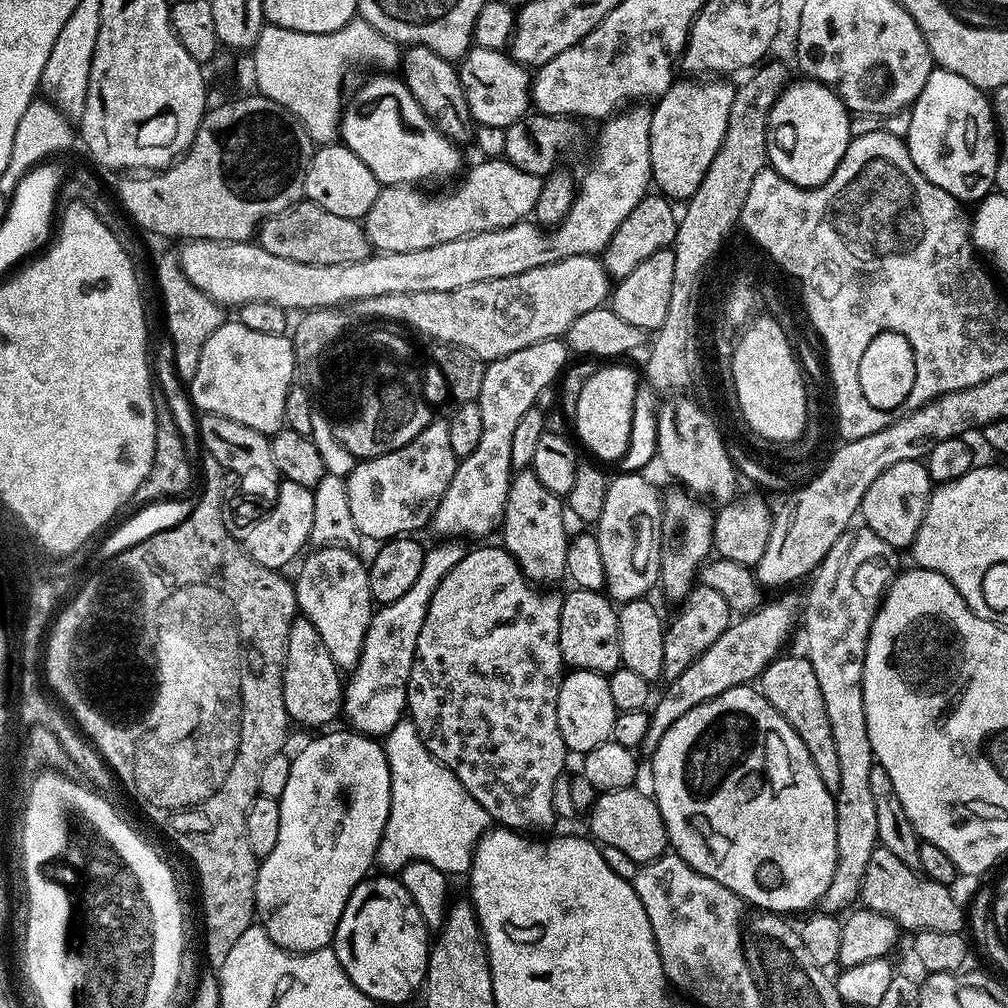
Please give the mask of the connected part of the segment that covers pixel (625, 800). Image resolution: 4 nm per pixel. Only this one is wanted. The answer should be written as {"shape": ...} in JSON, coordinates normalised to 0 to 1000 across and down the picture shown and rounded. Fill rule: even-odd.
{"shape":[[[628,780],[594,787],[586,806],[581,810],[586,832],[600,842],[608,841],[609,844],[616,845],[621,852],[628,853],[628,858],[631,859],[644,857],[646,853],[660,848],[665,841],[663,824],[650,793],[642,785],[634,786],[633,783],[634,781]]]}

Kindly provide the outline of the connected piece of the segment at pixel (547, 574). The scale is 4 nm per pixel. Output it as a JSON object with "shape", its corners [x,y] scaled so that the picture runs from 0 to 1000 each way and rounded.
{"shape":[[[516,466],[509,471],[500,503],[498,543],[512,555],[520,572],[529,580],[552,581],[548,579],[561,574],[565,527],[560,521],[560,512],[561,497],[540,481],[531,466]]]}

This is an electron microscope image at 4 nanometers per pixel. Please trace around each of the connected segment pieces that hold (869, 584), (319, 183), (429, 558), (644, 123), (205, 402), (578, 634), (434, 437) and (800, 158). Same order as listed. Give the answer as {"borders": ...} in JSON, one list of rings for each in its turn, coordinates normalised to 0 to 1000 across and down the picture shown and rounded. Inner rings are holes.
{"borders":[[[[846,522],[823,542],[823,550],[815,554],[806,568],[802,593],[800,591],[796,597],[797,646],[804,661],[808,661],[812,681],[815,681],[815,696],[819,696],[823,724],[827,724],[827,741],[831,743],[834,766],[833,778],[827,787],[831,855],[827,871],[812,898],[815,905],[837,907],[853,893],[855,871],[859,871],[863,847],[867,847],[871,839],[871,811],[867,787],[863,784],[863,766],[870,753],[863,740],[863,727],[859,725],[855,669],[863,623],[877,588],[894,563],[889,552],[892,552],[890,545],[875,538],[867,526]]],[[[326,141],[311,150],[306,166],[302,169],[301,197],[319,204],[319,208],[327,208],[327,212],[335,212],[335,216],[357,218],[371,204],[371,196],[375,196],[379,184],[367,173],[367,165],[355,157],[339,141]]],[[[440,534],[421,549],[419,565],[411,581],[395,593],[395,597],[376,600],[369,608],[369,616],[363,625],[359,649],[352,663],[348,664],[341,682],[339,710],[345,713],[344,721],[370,732],[384,731],[385,725],[395,715],[402,713],[405,701],[405,678],[411,649],[415,641],[415,629],[419,629],[419,617],[423,617],[423,605],[431,585],[458,558],[462,547],[461,537],[456,534]]],[[[627,105],[616,109],[610,115],[598,120],[595,136],[591,139],[591,156],[583,167],[579,179],[574,180],[571,194],[557,222],[541,228],[531,220],[507,222],[494,228],[470,232],[462,236],[450,236],[450,240],[438,240],[438,244],[426,244],[424,248],[406,250],[373,250],[361,258],[336,262],[335,264],[312,264],[304,260],[288,260],[288,256],[276,256],[268,252],[257,240],[220,240],[219,238],[188,238],[178,243],[177,257],[184,276],[196,288],[203,290],[208,297],[219,304],[237,304],[248,300],[268,300],[277,306],[309,308],[312,306],[332,306],[341,304],[344,298],[356,300],[379,292],[403,292],[411,288],[450,288],[466,284],[470,280],[482,280],[490,276],[506,276],[546,260],[554,260],[566,254],[591,254],[598,251],[605,240],[609,228],[633,204],[635,197],[644,189],[648,182],[645,165],[645,117],[647,107]]],[[[230,315],[216,323],[200,343],[196,365],[185,387],[190,392],[191,403],[198,405],[199,410],[216,411],[220,415],[240,419],[240,423],[248,423],[248,427],[273,431],[283,424],[284,391],[295,376],[294,365],[296,358],[292,343],[285,332],[260,331],[256,327],[248,327],[248,323],[240,323],[237,316]]],[[[571,583],[563,592],[559,592],[556,600],[556,644],[564,664],[605,669],[616,662],[611,609],[608,596],[598,586]]],[[[430,415],[411,435],[411,438],[403,438],[395,446],[387,446],[387,450],[379,450],[375,454],[358,456],[343,473],[347,490],[347,510],[351,513],[351,522],[355,522],[358,533],[380,538],[392,536],[394,532],[413,530],[416,524],[424,525],[429,519],[431,506],[435,506],[435,498],[438,490],[442,490],[442,482],[446,482],[446,474],[450,474],[450,466],[454,453],[446,443],[446,427],[443,416]]],[[[787,78],[779,86],[778,92],[768,101],[762,114],[762,163],[772,174],[788,181],[790,185],[811,187],[824,177],[831,161],[835,161],[841,140],[847,134],[847,128],[841,120],[843,118],[841,106],[833,100],[829,90],[820,83],[813,83],[810,79],[793,78]]]]}

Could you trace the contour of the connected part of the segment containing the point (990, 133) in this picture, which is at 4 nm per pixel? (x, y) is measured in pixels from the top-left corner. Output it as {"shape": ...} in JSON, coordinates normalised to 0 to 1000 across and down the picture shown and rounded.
{"shape":[[[926,66],[915,93],[903,108],[903,129],[899,136],[901,152],[909,169],[924,183],[938,188],[947,198],[971,200],[985,189],[988,166],[992,160],[990,120],[986,103],[977,88],[958,81],[942,69]]]}

